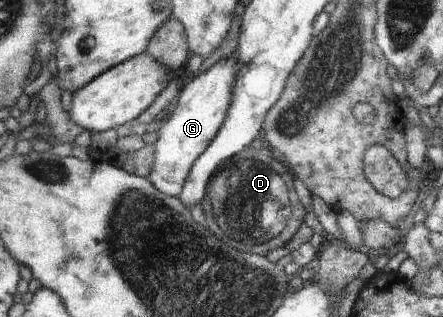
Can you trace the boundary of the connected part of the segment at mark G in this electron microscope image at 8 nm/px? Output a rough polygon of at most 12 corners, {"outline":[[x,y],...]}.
{"outline":[[240,52],[182,84],[148,179],[179,197],[228,118]]}

